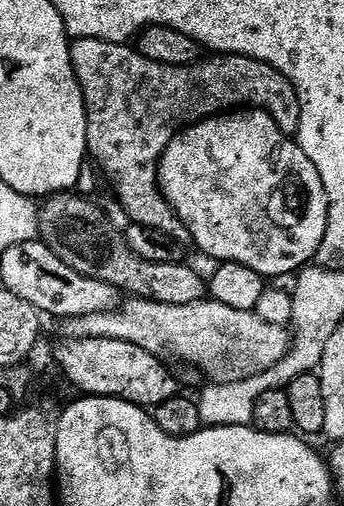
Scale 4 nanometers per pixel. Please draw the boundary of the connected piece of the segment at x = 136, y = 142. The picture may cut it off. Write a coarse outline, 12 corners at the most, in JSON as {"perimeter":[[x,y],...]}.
{"perimeter":[[71,40],[87,150],[130,223],[193,241],[159,188],[169,142],[232,110],[286,136],[301,102],[248,56],[189,66]]}

